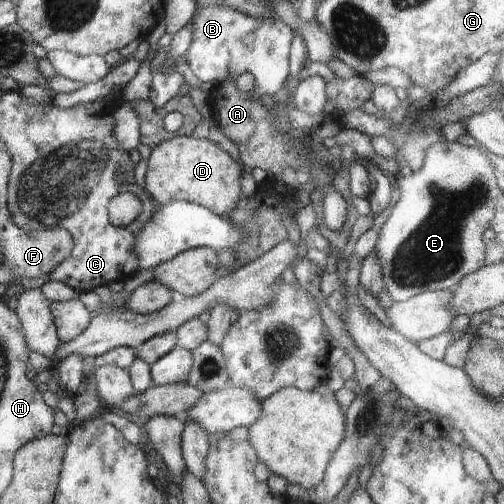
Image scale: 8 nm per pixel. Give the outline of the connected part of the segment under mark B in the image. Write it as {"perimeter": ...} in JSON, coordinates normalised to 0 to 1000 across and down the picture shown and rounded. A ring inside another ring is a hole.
{"perimeter":[[[401,10],[369,52],[381,60],[381,83],[363,111],[363,131],[377,135],[399,163],[460,163],[492,143],[504,151],[504,175],[496,187],[518,202],[526,190],[544,192],[575,149],[573,105],[587,67],[548,36],[502,36],[456,16]]]}

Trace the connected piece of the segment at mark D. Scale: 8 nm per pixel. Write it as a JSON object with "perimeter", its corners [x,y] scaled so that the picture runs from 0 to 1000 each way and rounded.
{"perimeter":[[[351,268],[302,292],[286,353],[286,373],[312,407],[343,395],[375,399],[444,431],[472,407],[480,389],[476,357],[486,341],[433,286],[383,268]]]}

